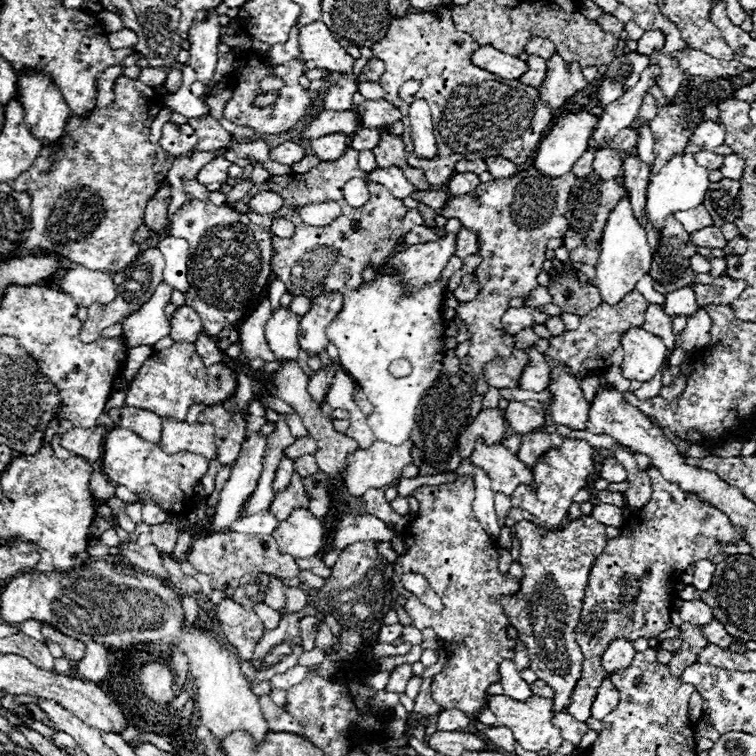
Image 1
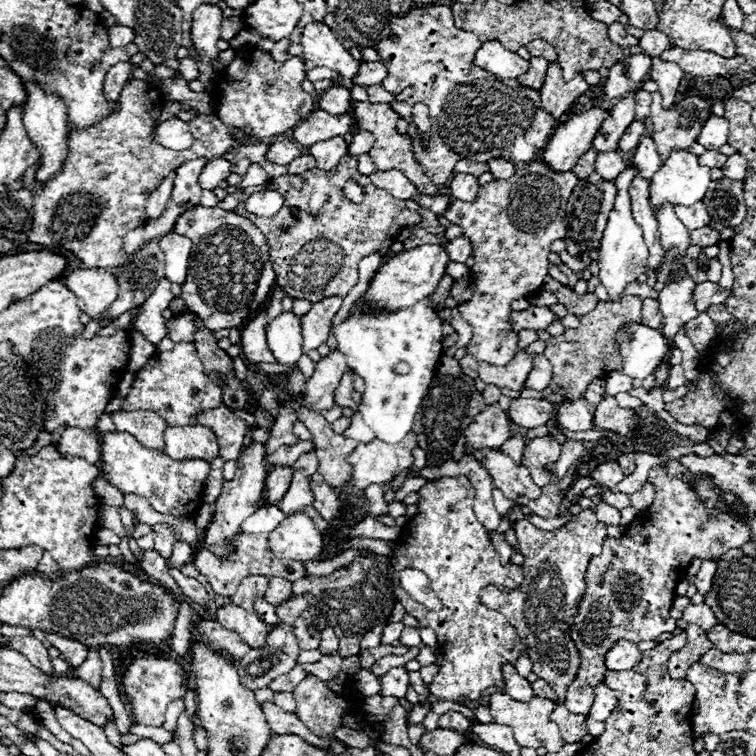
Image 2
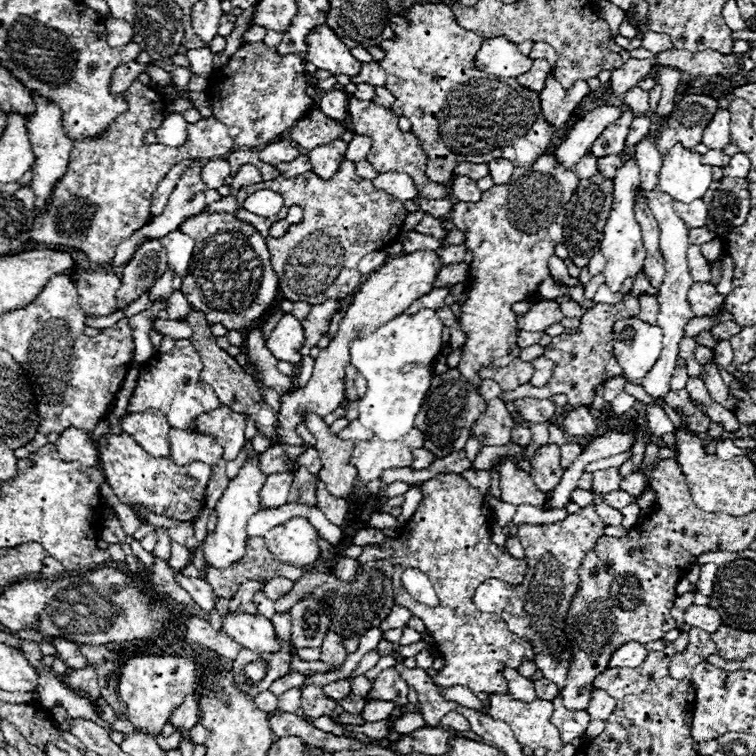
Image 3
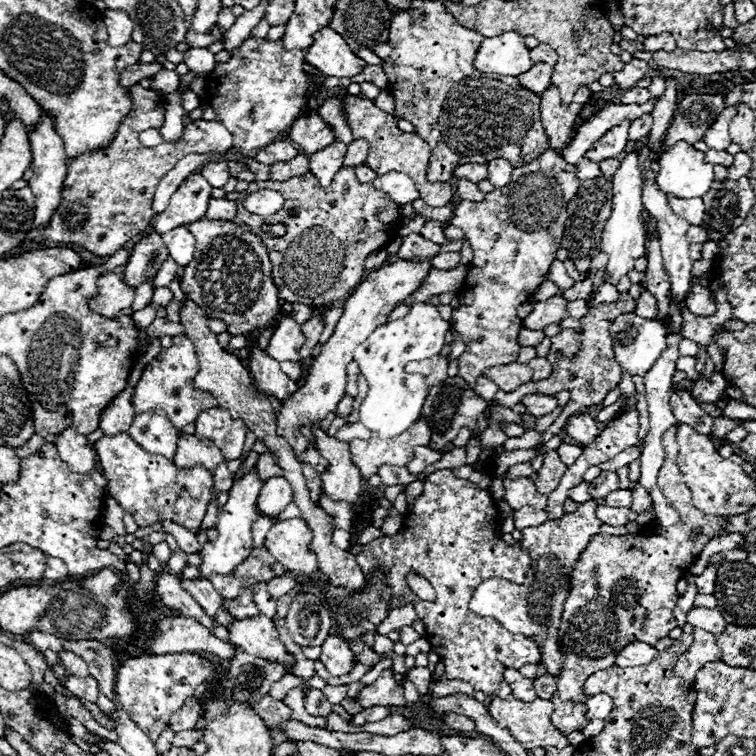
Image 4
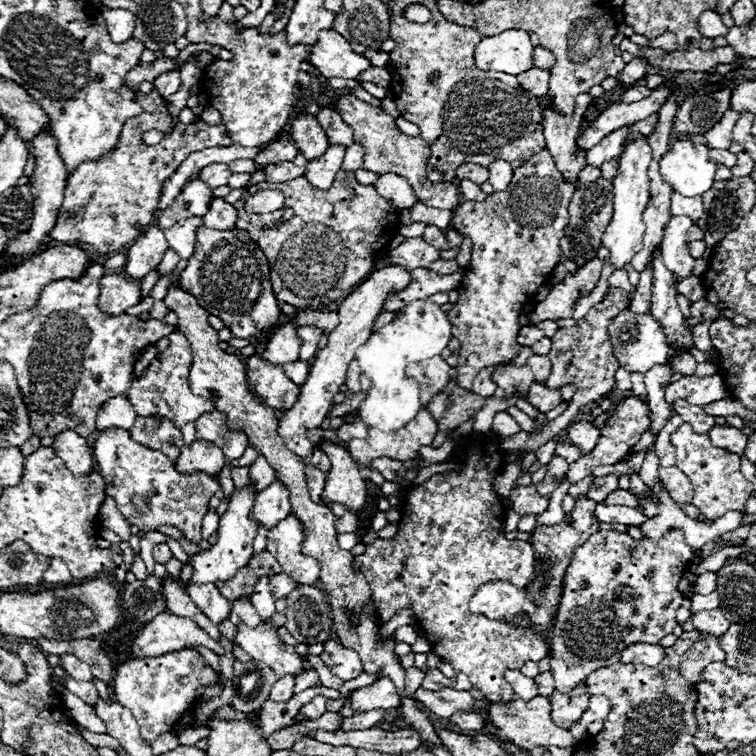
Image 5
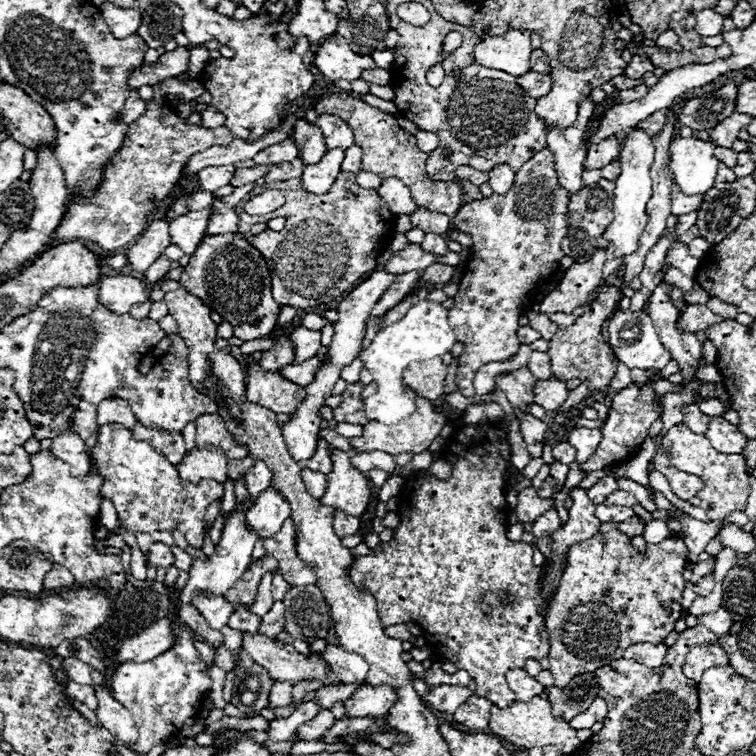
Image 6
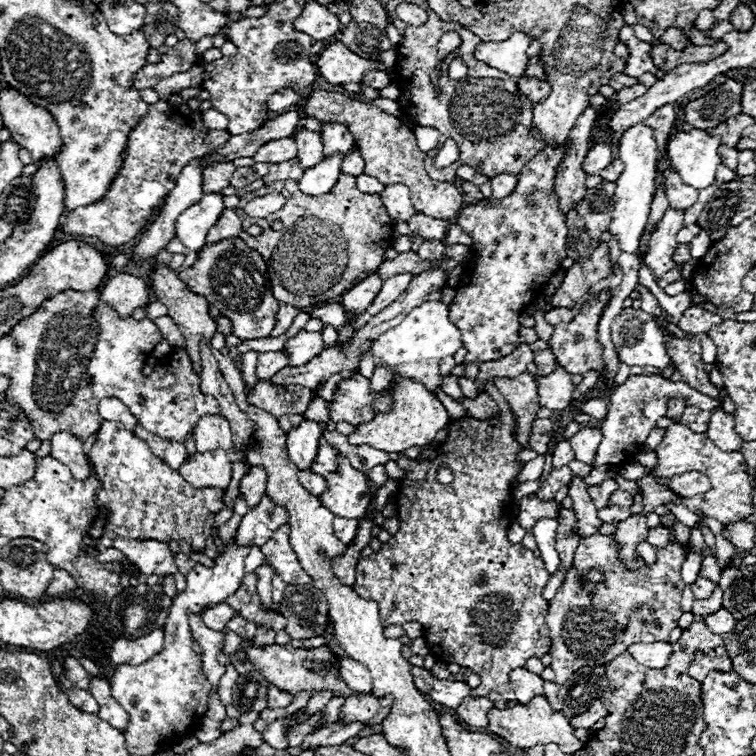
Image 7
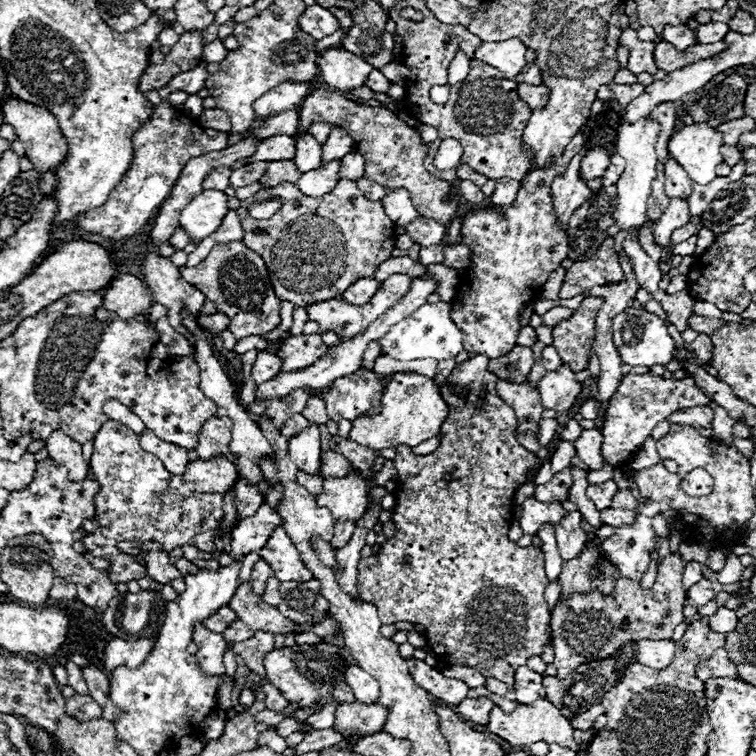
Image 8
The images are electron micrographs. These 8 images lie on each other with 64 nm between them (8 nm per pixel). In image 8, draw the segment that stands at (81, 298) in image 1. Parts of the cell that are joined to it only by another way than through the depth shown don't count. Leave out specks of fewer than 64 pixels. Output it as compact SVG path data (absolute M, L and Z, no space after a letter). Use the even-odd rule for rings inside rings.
M118 274L104 292L104 306L114 310L118 318L130 320L144 314L152 306L152 294L140 278L132 274Z

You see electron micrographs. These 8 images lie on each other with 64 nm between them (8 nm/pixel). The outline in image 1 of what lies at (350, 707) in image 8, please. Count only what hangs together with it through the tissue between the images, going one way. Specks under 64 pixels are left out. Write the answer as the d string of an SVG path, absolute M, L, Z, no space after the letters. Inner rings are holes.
M402 664L398 668L394 668L390 672L390 678L388 678L388 684L386 684L386 692L396 692L396 694L402 694L406 690L406 684L408 680L412 678L412 664Z

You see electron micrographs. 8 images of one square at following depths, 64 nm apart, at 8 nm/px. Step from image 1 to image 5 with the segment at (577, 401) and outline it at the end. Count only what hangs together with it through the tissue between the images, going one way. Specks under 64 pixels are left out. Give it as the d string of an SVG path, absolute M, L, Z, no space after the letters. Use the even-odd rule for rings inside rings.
M580 420L580 422L572 422L572 424L570 424L568 436L570 436L570 442L580 448L582 456L586 456L586 454L590 454L590 452L594 450L594 446L598 444L600 430L594 428L590 422Z

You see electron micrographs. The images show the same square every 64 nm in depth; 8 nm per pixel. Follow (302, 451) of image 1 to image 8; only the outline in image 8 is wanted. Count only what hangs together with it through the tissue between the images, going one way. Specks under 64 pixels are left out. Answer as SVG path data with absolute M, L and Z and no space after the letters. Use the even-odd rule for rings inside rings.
M238 480L234 486L234 504L236 504L238 520L254 516L262 504L262 494L258 486L250 486L246 480Z

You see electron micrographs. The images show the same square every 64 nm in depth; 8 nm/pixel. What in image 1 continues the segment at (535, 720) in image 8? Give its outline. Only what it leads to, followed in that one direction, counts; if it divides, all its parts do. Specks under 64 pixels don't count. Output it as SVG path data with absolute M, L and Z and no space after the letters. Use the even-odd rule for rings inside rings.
M496 694L488 698L488 710L496 716L500 726L506 726L512 730L516 742L526 748L526 750L542 750L546 748L548 752L558 752L560 744L564 742L560 736L560 730L550 722L552 720L552 700L550 698L540 698L540 696L530 696L526 702L518 702L512 698L506 698L504 694Z

